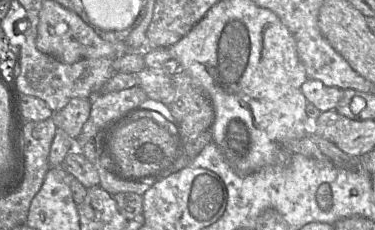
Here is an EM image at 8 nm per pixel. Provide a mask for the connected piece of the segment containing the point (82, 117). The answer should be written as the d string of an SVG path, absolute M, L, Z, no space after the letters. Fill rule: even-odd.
M74 98L51 117L56 128L62 129L71 139L76 139L88 120L91 111L90 98Z

